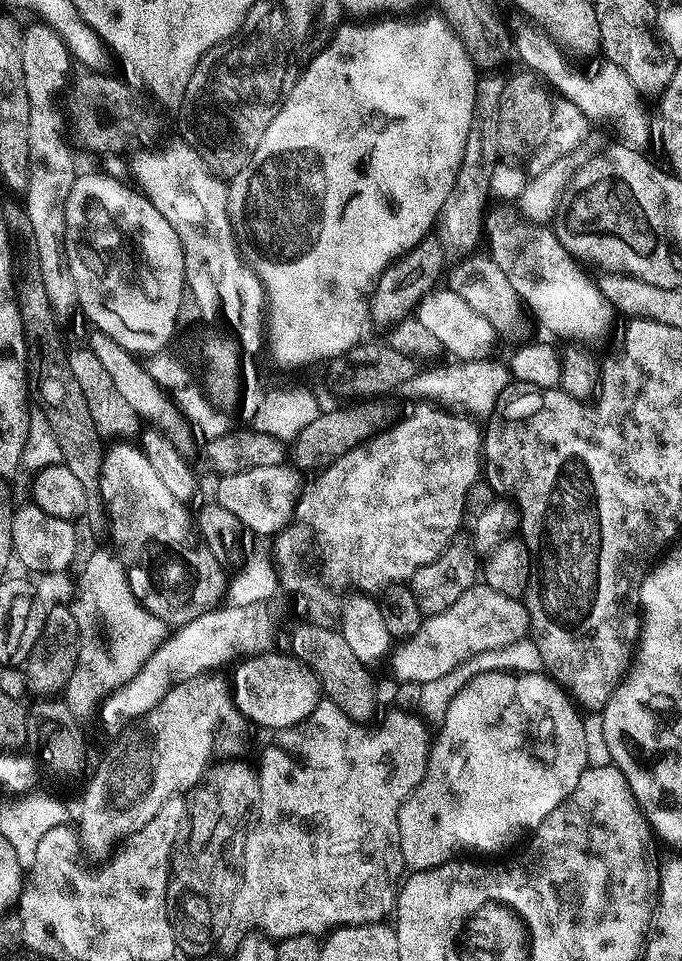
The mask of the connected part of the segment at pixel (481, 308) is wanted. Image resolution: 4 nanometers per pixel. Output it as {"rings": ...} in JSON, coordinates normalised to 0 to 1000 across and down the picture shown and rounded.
{"rings":[[[701,265],[679,267],[664,276],[667,278],[663,281],[658,280],[660,287],[657,289],[655,286],[654,289],[655,299],[677,308],[695,323],[717,333],[738,355],[742,353],[762,356],[776,348],[777,339],[780,340],[762,305],[751,298],[748,289],[742,288],[742,283],[717,265]]]}

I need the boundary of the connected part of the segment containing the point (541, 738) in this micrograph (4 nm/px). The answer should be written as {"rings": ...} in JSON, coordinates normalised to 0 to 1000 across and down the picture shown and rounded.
{"rings":[[[707,699],[691,709],[660,730],[654,739],[654,747],[642,755],[641,764],[628,779],[628,796],[622,809],[609,822],[594,830],[587,838],[584,847],[584,868],[587,869],[587,895],[594,904],[617,907],[651,899],[676,889],[698,889],[692,887],[733,887],[745,882],[761,870],[773,871],[801,849],[839,825],[848,818],[848,810],[865,798],[862,791],[862,766],[856,763],[856,753],[850,750],[852,742],[846,734],[831,723],[824,722],[820,715],[802,702],[783,699]]]}

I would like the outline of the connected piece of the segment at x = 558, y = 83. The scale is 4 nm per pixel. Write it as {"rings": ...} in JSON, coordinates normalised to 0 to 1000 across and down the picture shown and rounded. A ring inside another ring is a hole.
{"rings":[[[770,25],[754,35],[754,52],[765,60],[770,70],[783,71],[786,77],[795,80],[812,94],[821,94],[821,98],[828,103],[845,106],[867,128],[889,127],[900,131],[902,137],[916,149],[934,154],[944,154],[956,139],[953,123],[947,117],[946,103],[938,96],[918,80],[909,69],[903,69],[891,63],[881,66],[883,73],[862,80],[840,75],[836,66],[815,46],[805,42],[802,34],[793,30]],[[789,52],[795,53],[789,54]],[[814,91],[814,92],[812,92]]]}

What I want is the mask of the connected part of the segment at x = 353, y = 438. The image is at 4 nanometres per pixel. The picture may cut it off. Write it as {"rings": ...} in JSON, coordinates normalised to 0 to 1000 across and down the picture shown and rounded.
{"rings":[[[540,414],[532,418],[516,418],[512,425],[493,425],[488,429],[471,428],[446,447],[433,454],[434,463],[433,486],[440,489],[446,487],[463,487],[479,484],[493,479],[501,472],[507,472],[519,464],[525,464],[534,458],[551,453],[553,450],[581,440],[584,430],[575,420],[563,414]]]}

